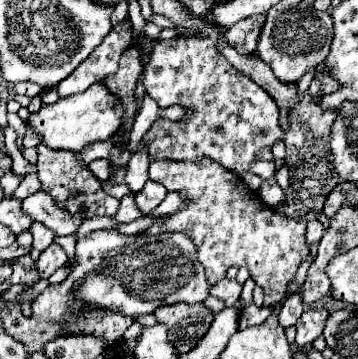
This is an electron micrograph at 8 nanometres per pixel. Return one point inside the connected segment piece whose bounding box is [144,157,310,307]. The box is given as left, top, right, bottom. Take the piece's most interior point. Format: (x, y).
(227, 221)

